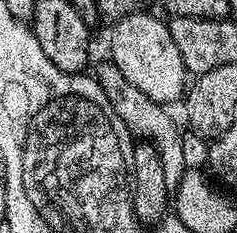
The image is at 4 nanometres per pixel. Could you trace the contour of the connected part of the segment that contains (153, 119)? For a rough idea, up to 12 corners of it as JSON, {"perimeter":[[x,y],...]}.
{"perimeter":[[111,61],[95,71],[115,116],[163,160],[173,192],[187,173],[182,127]]}

